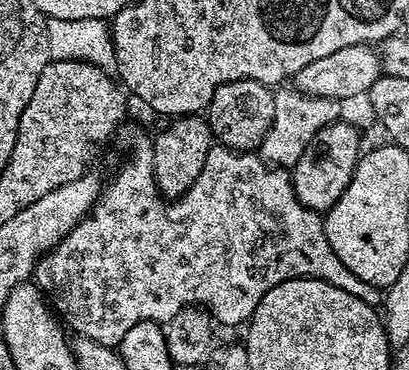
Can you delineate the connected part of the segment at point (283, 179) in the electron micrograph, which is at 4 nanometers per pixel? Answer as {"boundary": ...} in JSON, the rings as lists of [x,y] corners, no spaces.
{"boundary":[[[149,137],[135,140],[134,159],[124,163],[119,168],[118,175],[111,182],[109,179],[98,203],[92,207],[85,218],[81,218],[76,224],[76,228],[72,228],[72,232],[64,235],[55,246],[38,259],[32,274],[51,307],[56,311],[57,317],[68,326],[70,322],[69,329],[71,331],[74,329],[75,335],[91,338],[94,342],[111,348],[121,344],[124,335],[131,328],[136,328],[136,324],[141,322],[168,324],[176,316],[176,312],[189,306],[205,308],[215,323],[223,322],[226,326],[240,325],[239,327],[241,327],[243,324],[249,323],[250,317],[254,315],[254,309],[260,304],[263,296],[272,288],[276,288],[276,284],[286,282],[290,278],[323,278],[328,284],[332,284],[336,288],[344,288],[344,292],[364,300],[364,304],[368,304],[372,308],[377,307],[377,302],[378,305],[380,302],[379,287],[368,284],[357,278],[352,272],[348,272],[348,268],[344,268],[340,256],[336,256],[336,252],[332,252],[332,244],[328,244],[323,215],[319,211],[310,210],[300,201],[294,191],[294,179],[285,169],[267,164],[257,153],[229,150],[227,146],[215,144],[208,152],[204,172],[200,172],[200,176],[196,176],[196,184],[192,184],[192,188],[188,188],[188,192],[181,198],[167,201],[158,193],[158,185],[154,179],[154,148]]]}

